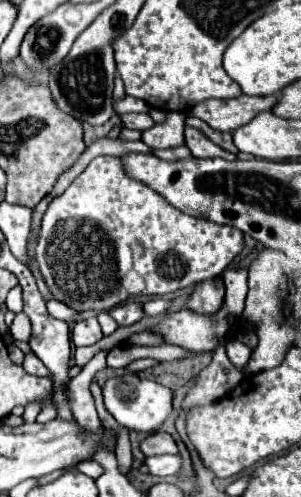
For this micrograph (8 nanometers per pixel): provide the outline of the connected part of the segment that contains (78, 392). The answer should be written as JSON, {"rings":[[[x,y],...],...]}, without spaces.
{"rings":[[[99,351],[85,365],[85,369],[75,379],[69,381],[69,387],[67,387],[67,401],[71,403],[73,419],[81,427],[87,427],[87,431],[95,431],[101,425],[97,411],[95,411],[95,403],[93,403],[93,395],[91,395],[89,385],[93,381],[93,375],[105,367],[105,357],[107,357],[107,351]]]}

